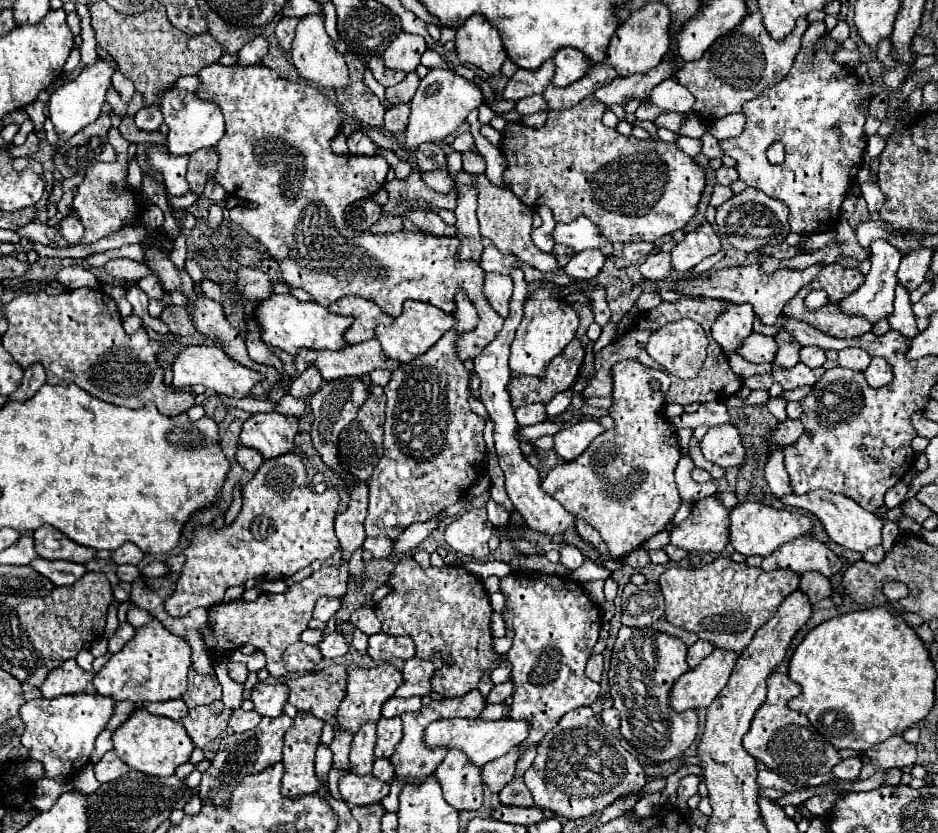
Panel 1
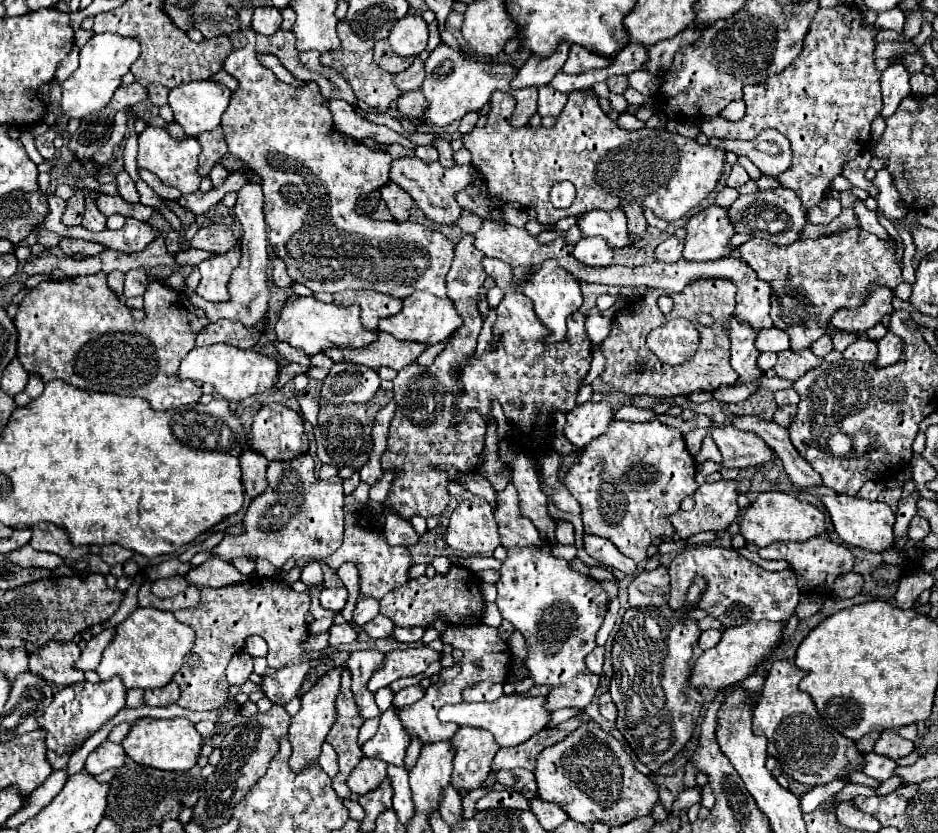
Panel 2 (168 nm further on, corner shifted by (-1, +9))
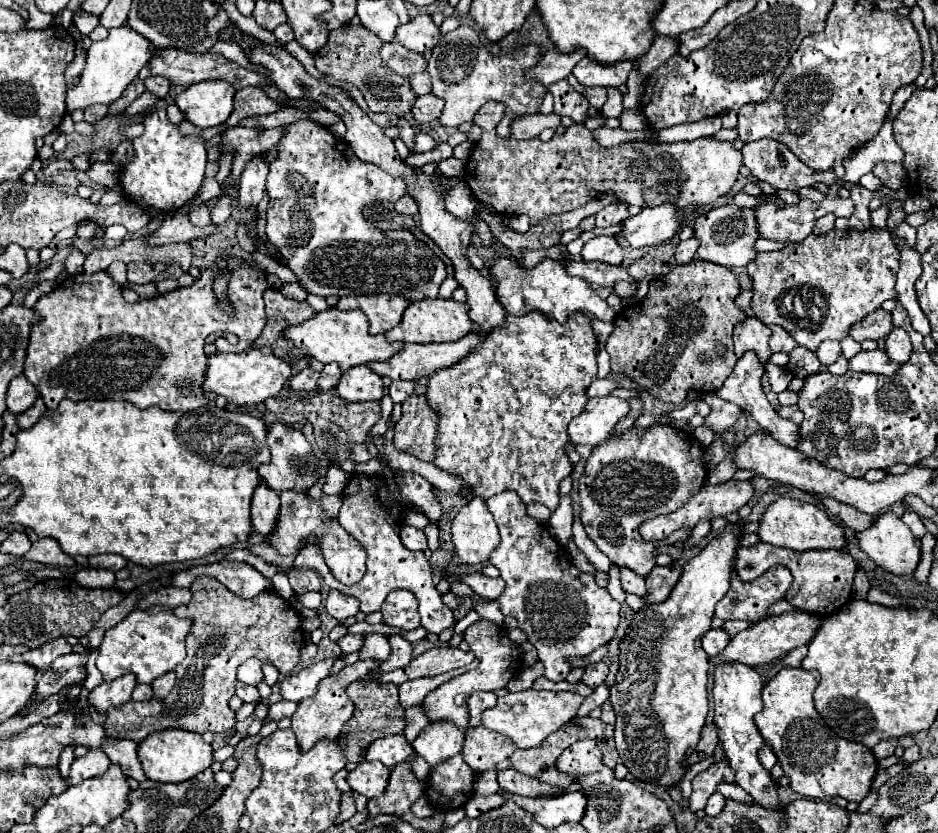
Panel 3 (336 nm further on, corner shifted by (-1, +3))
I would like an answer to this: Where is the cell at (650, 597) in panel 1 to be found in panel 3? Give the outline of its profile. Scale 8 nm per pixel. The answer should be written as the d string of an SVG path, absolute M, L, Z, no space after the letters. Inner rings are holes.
M669 564L669 566L655 566L649 576L645 578L647 582L647 596L643 596L645 604L661 604L667 600L671 590L675 588L677 580L681 576L679 564Z

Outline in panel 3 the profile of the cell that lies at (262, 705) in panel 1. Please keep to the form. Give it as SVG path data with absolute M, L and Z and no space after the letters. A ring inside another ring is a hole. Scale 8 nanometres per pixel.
M333 658L321 660L317 664L311 664L291 676L285 676L279 686L281 686L281 696L283 700L293 700L293 702L301 702L303 698L313 696L313 692L317 690L319 680L323 680L329 674L329 668L333 666Z

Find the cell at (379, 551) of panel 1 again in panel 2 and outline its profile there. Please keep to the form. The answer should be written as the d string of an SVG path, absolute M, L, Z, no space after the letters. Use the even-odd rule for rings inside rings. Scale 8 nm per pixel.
M391 510L385 512L383 534L387 536L391 546L413 546L419 542L419 534L413 530L411 522L405 518L399 518L399 514Z

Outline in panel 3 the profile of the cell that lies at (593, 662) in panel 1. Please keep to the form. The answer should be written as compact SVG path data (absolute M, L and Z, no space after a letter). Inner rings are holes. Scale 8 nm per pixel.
M595 662L595 664L589 664L585 666L585 674L583 674L583 682L589 686L589 688L597 688L599 684L603 684L605 676L609 674L609 668L605 662Z

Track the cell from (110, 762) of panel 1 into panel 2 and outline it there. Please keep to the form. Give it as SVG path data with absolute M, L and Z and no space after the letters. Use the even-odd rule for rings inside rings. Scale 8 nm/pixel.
M105 740L101 746L97 746L85 762L85 772L89 774L101 774L109 768L121 768L125 760L125 750L121 744L113 744L109 740Z

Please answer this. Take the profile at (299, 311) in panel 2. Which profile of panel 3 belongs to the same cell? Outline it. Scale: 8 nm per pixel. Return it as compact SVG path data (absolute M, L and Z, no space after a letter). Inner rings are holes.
M327 308L323 312L317 312L313 318L305 320L301 324L289 326L285 330L285 340L291 340L297 348L305 350L309 356L317 358L323 364L337 362L343 372L351 366L359 366L365 362L387 360L389 356L399 352L399 348L403 346L401 342L387 342L383 334L373 336L367 330L369 330L367 316L361 310L343 312L339 308Z

